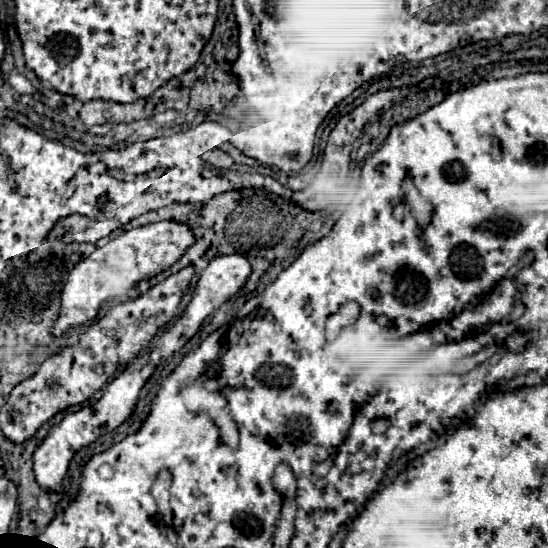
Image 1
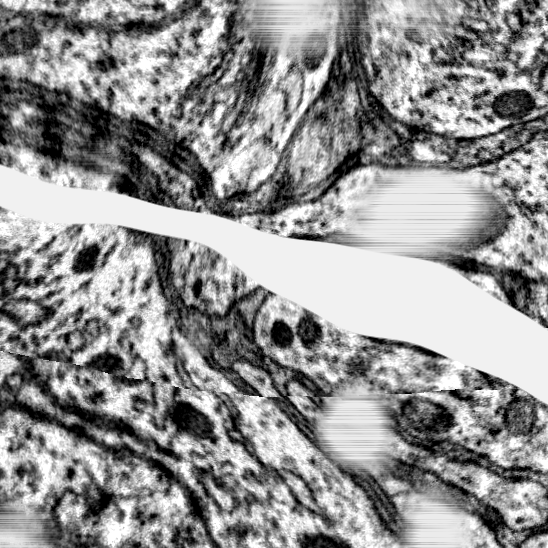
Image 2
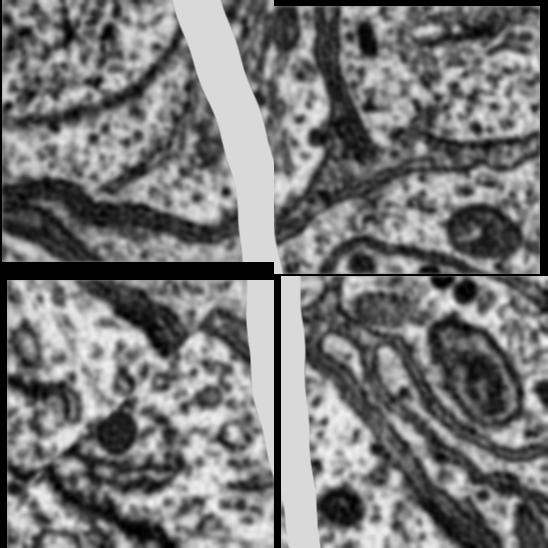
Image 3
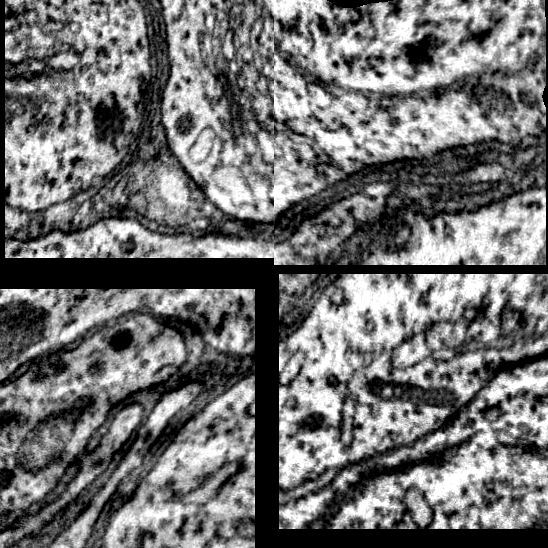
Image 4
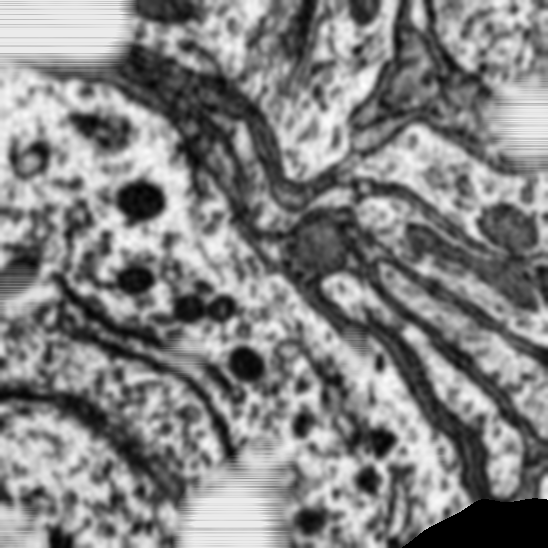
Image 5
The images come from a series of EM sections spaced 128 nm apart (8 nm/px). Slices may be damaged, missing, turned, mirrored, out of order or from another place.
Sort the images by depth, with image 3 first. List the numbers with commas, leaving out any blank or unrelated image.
3, 4, 2, 5, 1

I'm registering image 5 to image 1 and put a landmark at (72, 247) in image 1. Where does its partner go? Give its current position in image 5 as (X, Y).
(511, 251)

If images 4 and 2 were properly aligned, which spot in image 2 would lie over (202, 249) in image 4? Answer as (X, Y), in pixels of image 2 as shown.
(267, 219)

